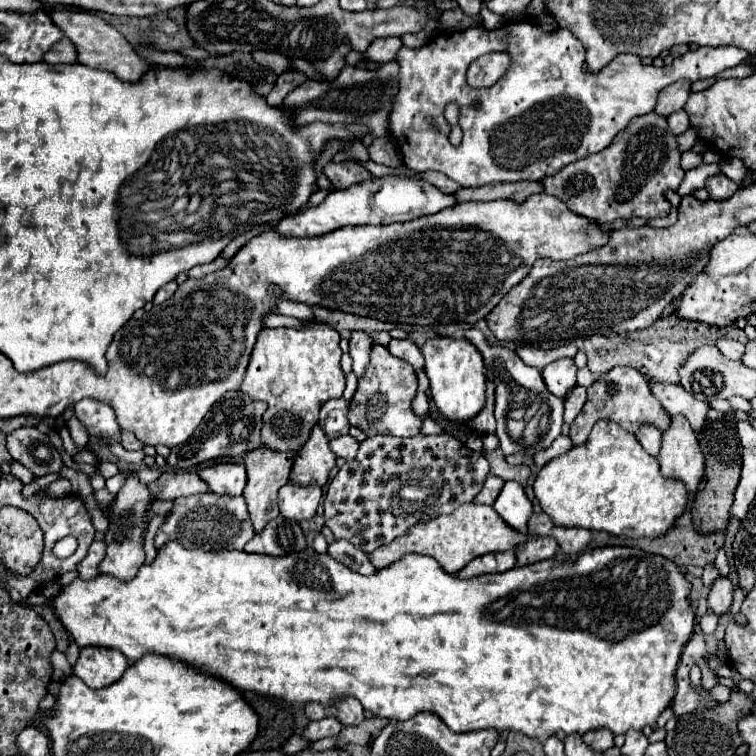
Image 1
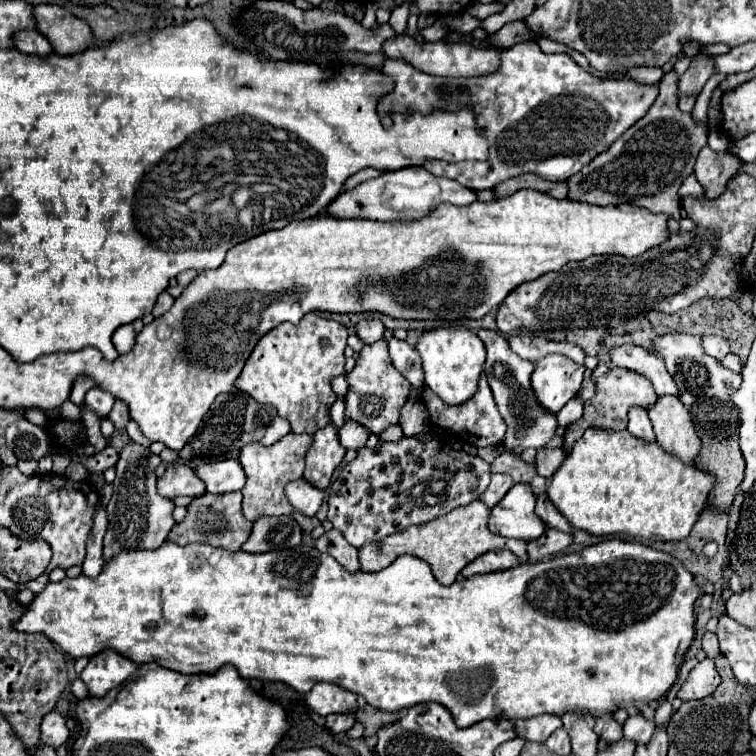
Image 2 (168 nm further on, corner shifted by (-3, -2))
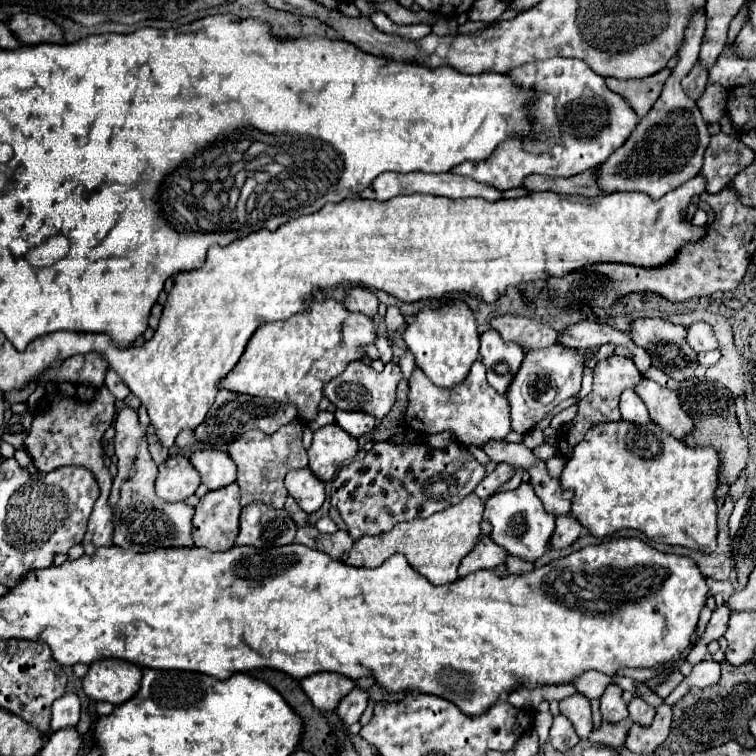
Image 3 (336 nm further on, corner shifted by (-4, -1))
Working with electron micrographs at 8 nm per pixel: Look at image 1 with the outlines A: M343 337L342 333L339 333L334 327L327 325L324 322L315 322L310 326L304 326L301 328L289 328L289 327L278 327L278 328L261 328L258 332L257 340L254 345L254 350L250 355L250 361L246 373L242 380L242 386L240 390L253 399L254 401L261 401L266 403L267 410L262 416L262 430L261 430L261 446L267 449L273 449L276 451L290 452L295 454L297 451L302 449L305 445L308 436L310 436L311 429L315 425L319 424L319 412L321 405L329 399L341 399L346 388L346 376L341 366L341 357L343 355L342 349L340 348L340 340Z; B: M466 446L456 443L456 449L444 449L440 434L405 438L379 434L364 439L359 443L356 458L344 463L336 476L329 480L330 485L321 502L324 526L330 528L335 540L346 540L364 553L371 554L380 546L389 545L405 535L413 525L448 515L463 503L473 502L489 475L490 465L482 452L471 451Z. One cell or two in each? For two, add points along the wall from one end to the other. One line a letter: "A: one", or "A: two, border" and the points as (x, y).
A: one
B: one

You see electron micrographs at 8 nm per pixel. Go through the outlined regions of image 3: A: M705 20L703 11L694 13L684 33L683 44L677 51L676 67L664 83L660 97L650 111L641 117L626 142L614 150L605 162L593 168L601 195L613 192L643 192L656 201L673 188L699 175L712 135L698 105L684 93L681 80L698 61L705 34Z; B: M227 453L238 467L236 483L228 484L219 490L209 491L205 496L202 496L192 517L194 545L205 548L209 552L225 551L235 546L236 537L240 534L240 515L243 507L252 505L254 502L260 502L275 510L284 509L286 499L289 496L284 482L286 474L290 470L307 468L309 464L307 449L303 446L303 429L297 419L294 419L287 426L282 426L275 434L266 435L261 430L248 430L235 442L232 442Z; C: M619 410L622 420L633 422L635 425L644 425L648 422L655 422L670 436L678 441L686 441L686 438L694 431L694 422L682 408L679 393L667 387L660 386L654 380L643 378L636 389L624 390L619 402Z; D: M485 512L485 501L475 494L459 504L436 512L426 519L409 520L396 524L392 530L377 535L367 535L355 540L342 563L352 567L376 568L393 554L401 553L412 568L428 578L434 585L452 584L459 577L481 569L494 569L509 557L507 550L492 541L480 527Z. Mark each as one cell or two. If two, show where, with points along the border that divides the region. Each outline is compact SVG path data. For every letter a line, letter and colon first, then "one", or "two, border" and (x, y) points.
A: one
B: two, border (236, 482), (240, 492), (240, 503), (243, 506)
C: two, border (635, 389), (635, 393), (645, 405), (651, 420)
D: two, border (484, 534), (459, 563), (456, 571), (459, 576)

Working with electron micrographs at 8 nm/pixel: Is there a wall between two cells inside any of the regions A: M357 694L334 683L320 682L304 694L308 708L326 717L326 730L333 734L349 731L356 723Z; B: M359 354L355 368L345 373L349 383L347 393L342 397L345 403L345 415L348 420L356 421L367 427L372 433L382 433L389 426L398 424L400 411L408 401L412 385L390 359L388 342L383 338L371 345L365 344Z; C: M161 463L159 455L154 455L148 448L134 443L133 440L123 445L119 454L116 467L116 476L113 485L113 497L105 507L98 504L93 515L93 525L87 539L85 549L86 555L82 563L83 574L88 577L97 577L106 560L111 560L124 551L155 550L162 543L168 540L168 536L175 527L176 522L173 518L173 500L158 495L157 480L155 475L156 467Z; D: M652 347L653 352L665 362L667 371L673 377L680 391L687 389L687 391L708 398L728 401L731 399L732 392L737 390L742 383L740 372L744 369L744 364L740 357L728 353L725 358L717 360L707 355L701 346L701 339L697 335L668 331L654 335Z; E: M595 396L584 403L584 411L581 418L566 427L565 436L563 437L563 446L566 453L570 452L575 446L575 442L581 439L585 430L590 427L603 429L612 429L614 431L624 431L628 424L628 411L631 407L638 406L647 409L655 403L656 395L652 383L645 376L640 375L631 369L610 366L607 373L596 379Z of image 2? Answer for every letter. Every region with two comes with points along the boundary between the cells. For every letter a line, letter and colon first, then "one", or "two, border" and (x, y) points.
A: two, border (355, 712), (332, 713), (325, 716)
B: one
C: two, border (105, 507), (107, 528), (103, 537), (102, 551), (106, 559)
D: two, border (719, 360), (723, 366), (739, 372)
E: one

